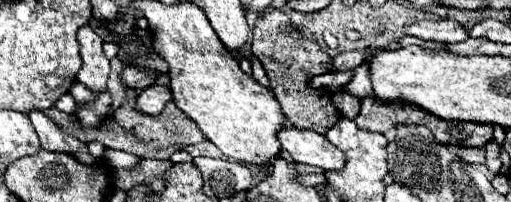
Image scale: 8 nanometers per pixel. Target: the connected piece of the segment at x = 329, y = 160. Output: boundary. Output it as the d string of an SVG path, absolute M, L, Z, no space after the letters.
M285 127L285 131L279 133L279 141L291 161L313 165L323 171L339 171L345 167L345 155L333 143L329 143L327 137L315 131Z

